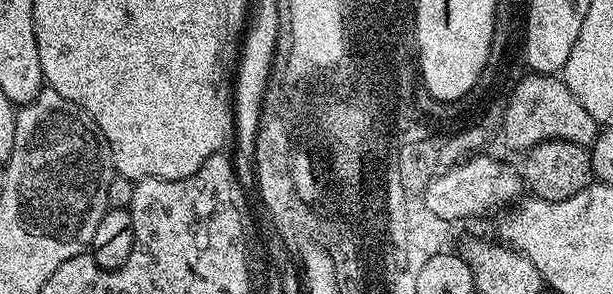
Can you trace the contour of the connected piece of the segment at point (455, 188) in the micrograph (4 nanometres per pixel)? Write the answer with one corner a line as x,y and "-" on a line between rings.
480,155
470,165
437,181
437,185
429,189
429,205
433,205
437,213
445,213
445,223
455,223
464,217
481,217
484,213
493,213
496,209
508,210
522,193
523,182
516,164
508,165
505,161

